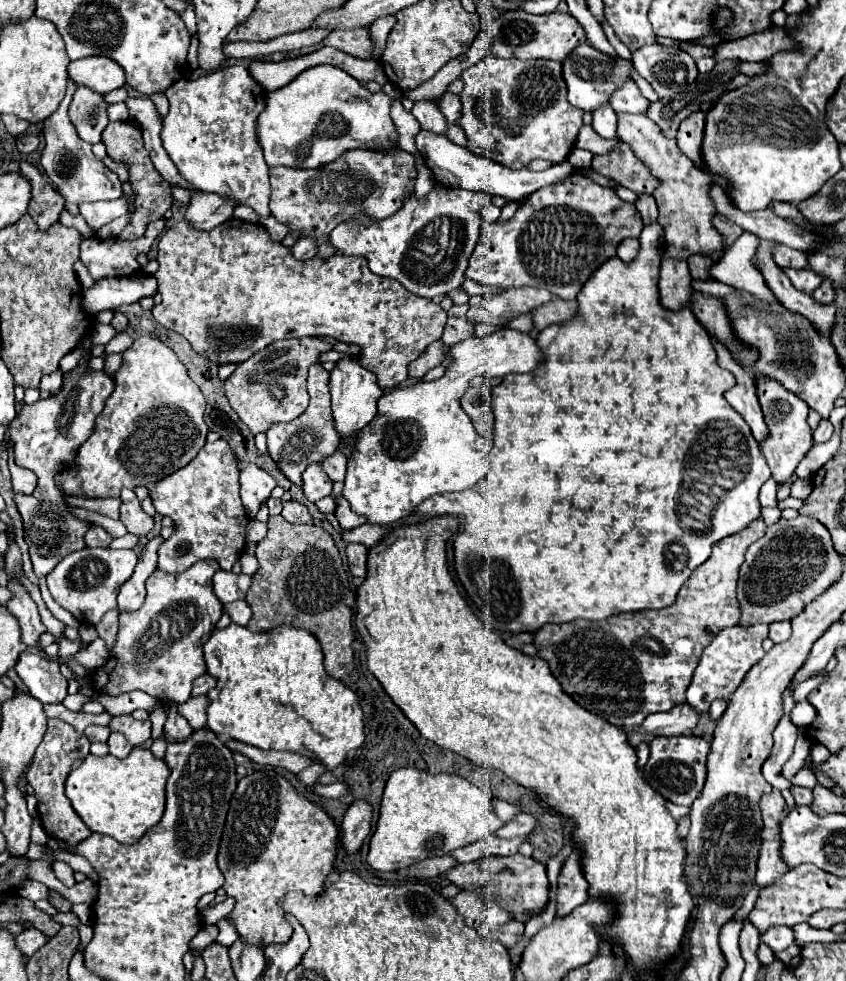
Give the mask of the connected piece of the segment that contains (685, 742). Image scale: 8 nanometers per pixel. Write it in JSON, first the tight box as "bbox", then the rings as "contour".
{"bbox":[644,735,710,807],"contour":[[[676,735],[676,737],[656,737],[650,743],[650,759],[644,767],[644,779],[648,785],[658,791],[664,799],[690,807],[694,799],[700,795],[706,781],[706,757],[710,753],[710,745],[696,735]]]}

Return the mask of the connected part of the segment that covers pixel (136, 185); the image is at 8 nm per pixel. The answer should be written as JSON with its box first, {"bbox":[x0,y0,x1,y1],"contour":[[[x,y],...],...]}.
{"bbox":[102,121,172,241],"contour":[[[116,121],[116,123],[110,123],[104,133],[102,133],[102,141],[108,149],[108,155],[114,159],[114,161],[126,161],[130,163],[130,183],[132,183],[132,189],[134,189],[134,199],[136,199],[136,211],[132,213],[132,221],[130,225],[124,227],[124,231],[120,233],[120,239],[126,239],[126,241],[134,241],[134,239],[140,239],[146,231],[146,225],[150,221],[156,221],[156,219],[162,219],[164,213],[170,209],[172,205],[172,193],[170,193],[170,183],[164,181],[160,177],[160,173],[156,171],[156,167],[152,165],[150,157],[148,157],[148,151],[144,149],[144,143],[142,143],[142,131],[128,123],[128,121]]]}

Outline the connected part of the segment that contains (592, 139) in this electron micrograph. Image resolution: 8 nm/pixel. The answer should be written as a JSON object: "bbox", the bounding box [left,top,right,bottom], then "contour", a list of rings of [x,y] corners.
{"bbox":[575,125,620,155],"contour":[[[584,125],[580,129],[580,135],[576,138],[575,147],[586,149],[594,153],[594,155],[606,155],[608,151],[612,151],[612,147],[618,143],[620,139],[604,139],[595,131],[592,131],[590,125]]]}

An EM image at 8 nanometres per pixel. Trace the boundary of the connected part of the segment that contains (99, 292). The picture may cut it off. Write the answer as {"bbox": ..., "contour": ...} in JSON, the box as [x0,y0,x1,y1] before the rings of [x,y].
{"bbox":[82,271,156,315],"contour":[[[142,271],[128,277],[100,279],[92,289],[84,291],[82,307],[88,315],[98,315],[100,311],[114,311],[116,307],[138,303],[144,297],[156,295],[156,291],[156,277]]]}

